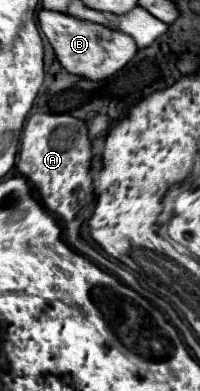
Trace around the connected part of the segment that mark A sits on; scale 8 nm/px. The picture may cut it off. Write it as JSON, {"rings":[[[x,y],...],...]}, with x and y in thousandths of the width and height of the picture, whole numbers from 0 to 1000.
{"rings":[[[170,289],[110,330],[80,432],[190,488],[220,529],[350,570],[390,555],[400,499],[390,483],[450,463],[460,361],[440,355],[430,315],[330,289]]]}

